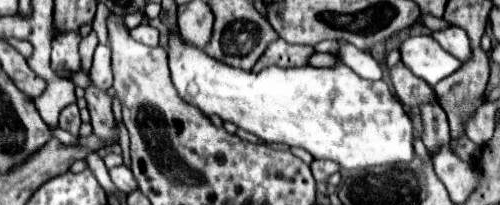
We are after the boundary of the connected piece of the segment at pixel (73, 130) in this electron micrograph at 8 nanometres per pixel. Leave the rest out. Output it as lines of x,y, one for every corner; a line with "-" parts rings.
76,102
70,104
70,106
66,106
66,108
60,112
58,124
60,124
62,130
68,130
70,134
78,136
78,128
80,128
80,112
78,112

